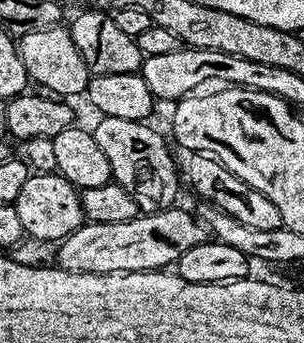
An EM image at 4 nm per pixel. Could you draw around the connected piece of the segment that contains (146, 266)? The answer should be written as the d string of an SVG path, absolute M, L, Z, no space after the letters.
M169 207L155 213L137 215L122 223L85 223L59 242L55 264L71 273L151 273L164 271L190 247L206 239L206 229L195 216L181 207Z

